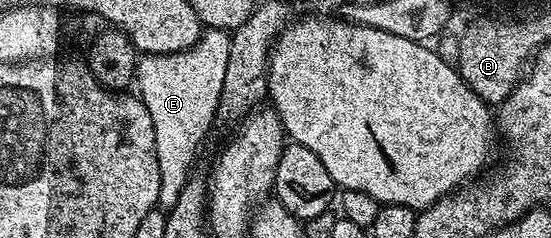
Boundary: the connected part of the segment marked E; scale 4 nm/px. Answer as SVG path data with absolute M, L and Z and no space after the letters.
M208 29L201 34L200 39L190 49L179 51L178 53L166 53L165 55L145 55L139 56L136 65L136 77L134 80L135 90L138 92L138 98L144 102L146 109L150 109L150 121L154 121L154 145L158 149L158 204L161 208L167 209L173 207L182 193L182 189L188 184L190 176L193 174L192 162L196 159L196 150L200 147L200 142L208 135L208 126L214 123L216 111L220 108L220 94L222 93L222 81L226 81L226 61L230 61L230 35L227 31L218 31Z

